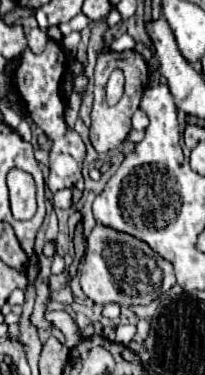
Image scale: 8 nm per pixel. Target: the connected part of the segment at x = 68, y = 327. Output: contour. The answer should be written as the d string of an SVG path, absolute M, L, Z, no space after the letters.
M46 310L46 312L44 312L44 318L46 318L48 322L52 322L56 328L60 328L60 330L66 334L66 338L68 338L66 346L68 346L68 348L76 346L76 344L82 340L82 338L80 338L80 332L76 332L76 322L74 322L66 312Z

